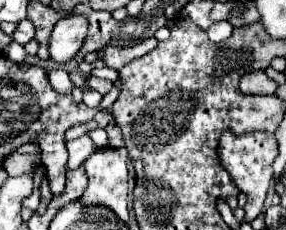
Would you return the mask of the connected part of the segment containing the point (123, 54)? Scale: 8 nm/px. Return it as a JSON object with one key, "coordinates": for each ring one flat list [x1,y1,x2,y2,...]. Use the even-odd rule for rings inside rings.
{"coordinates":[[149,37,149,39,145,39,143,43,139,43,135,47,103,47,97,53,101,55,101,59,107,67,121,71,129,61,133,61,137,57,143,57,143,53,153,51,155,45,157,45,157,39]]}

